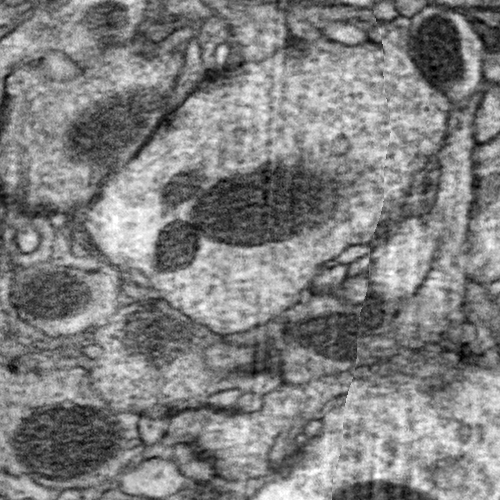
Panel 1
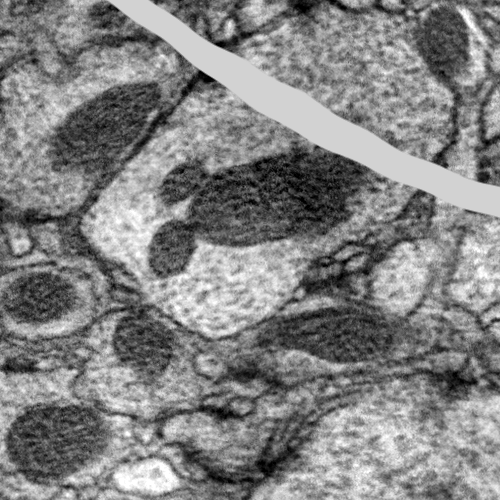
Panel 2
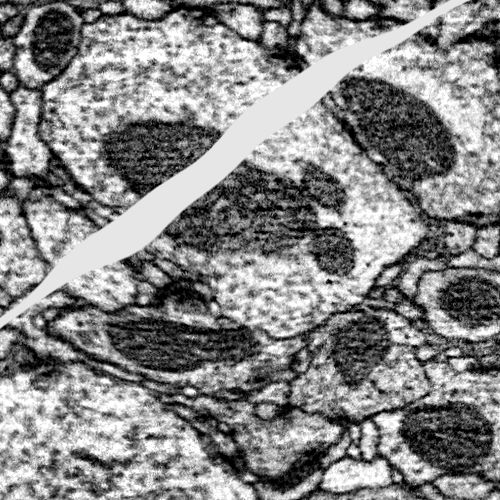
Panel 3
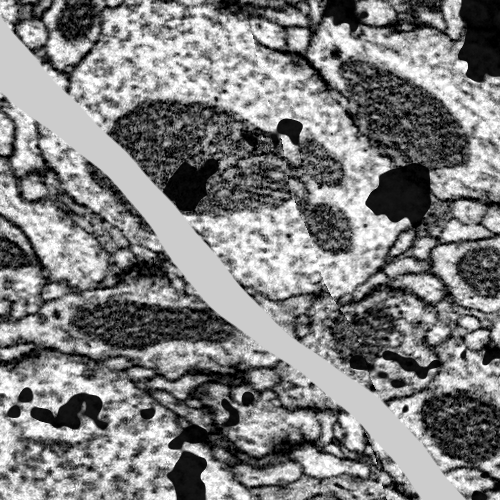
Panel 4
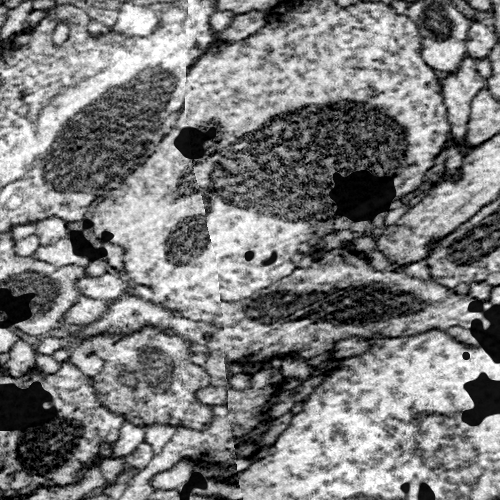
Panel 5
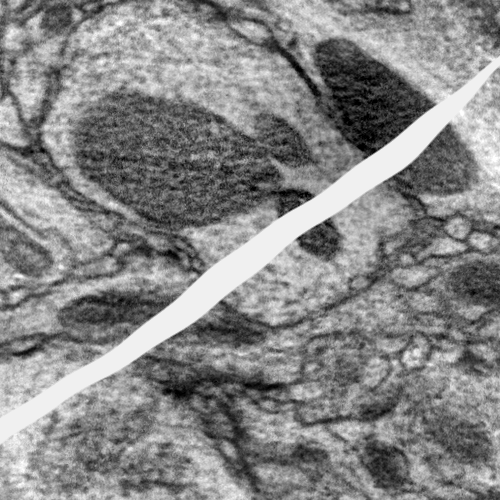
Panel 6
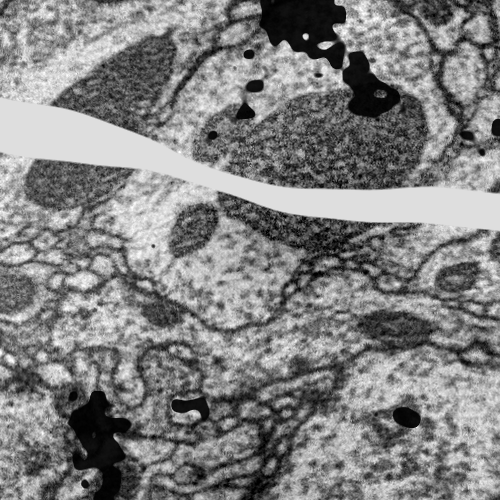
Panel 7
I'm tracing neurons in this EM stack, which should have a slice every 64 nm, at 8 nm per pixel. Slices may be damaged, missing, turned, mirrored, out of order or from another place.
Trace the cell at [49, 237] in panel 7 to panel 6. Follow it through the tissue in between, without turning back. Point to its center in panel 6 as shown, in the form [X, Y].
[457, 227]

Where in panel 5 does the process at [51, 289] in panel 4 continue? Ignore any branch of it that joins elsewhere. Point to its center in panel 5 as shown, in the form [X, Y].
[420, 271]

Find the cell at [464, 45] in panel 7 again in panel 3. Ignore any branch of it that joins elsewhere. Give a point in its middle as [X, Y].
[28, 157]

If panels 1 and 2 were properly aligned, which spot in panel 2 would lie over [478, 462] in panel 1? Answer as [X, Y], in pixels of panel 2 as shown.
[471, 489]

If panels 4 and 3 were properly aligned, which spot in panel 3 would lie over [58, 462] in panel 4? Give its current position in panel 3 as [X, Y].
[88, 469]

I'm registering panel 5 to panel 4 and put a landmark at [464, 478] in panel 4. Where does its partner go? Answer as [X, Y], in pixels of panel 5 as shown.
[51, 494]

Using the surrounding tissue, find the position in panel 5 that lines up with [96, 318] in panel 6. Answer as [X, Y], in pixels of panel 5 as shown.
[396, 312]

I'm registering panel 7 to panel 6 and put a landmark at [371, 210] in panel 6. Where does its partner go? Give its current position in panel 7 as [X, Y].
[133, 216]

